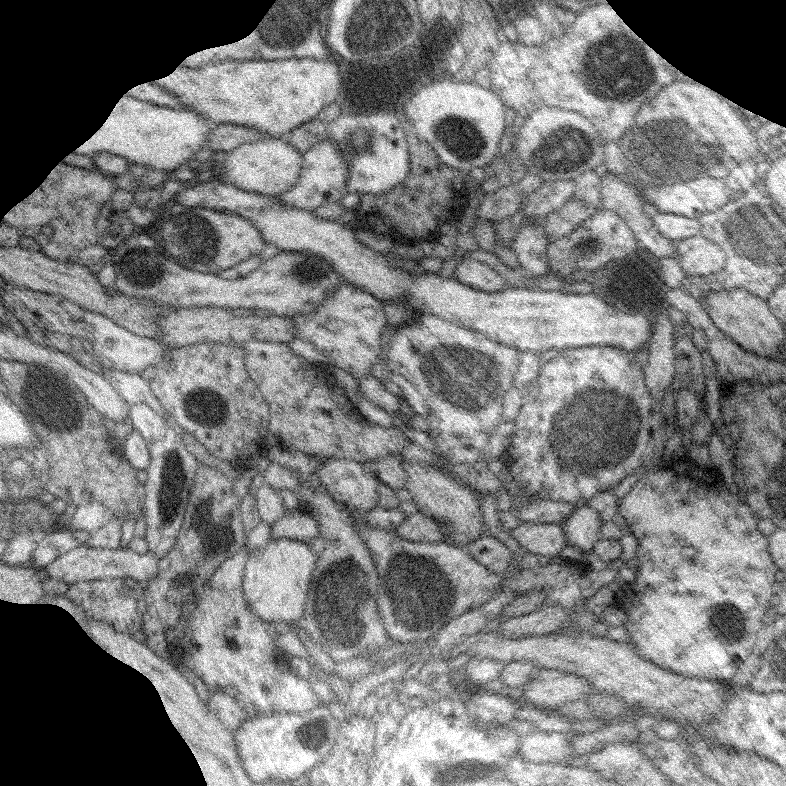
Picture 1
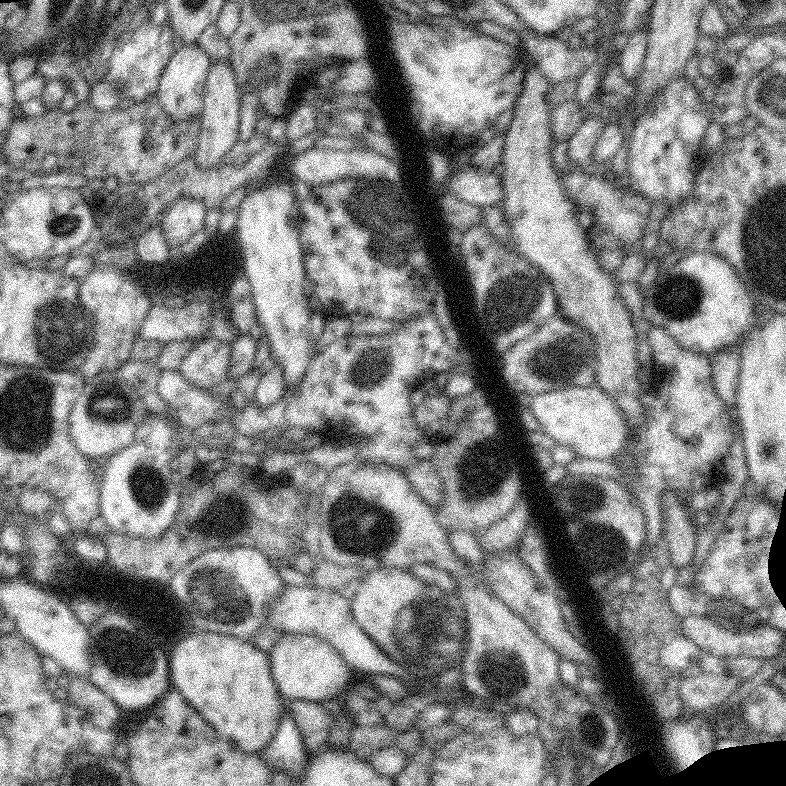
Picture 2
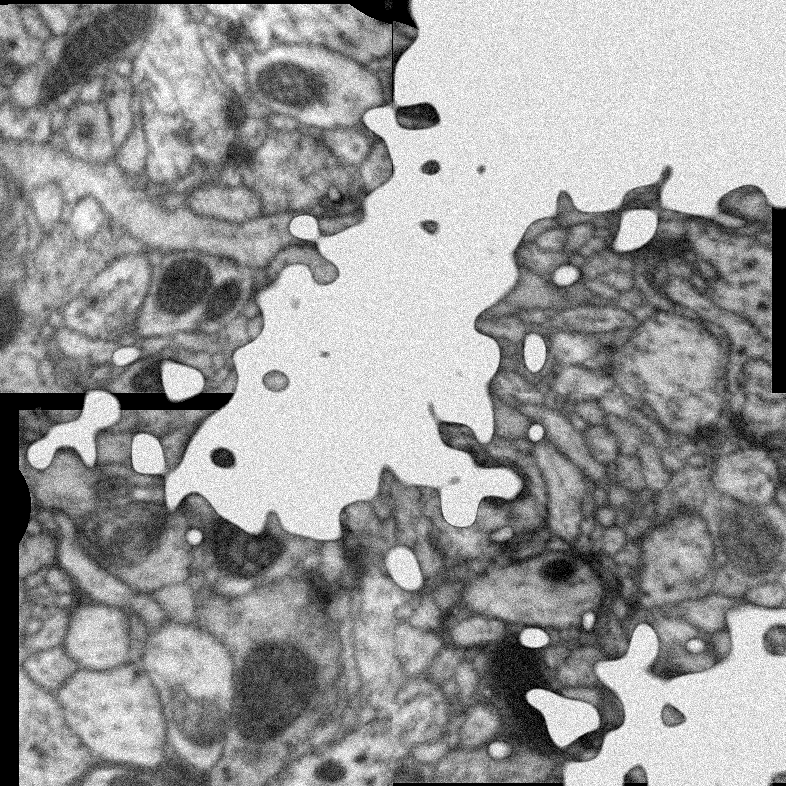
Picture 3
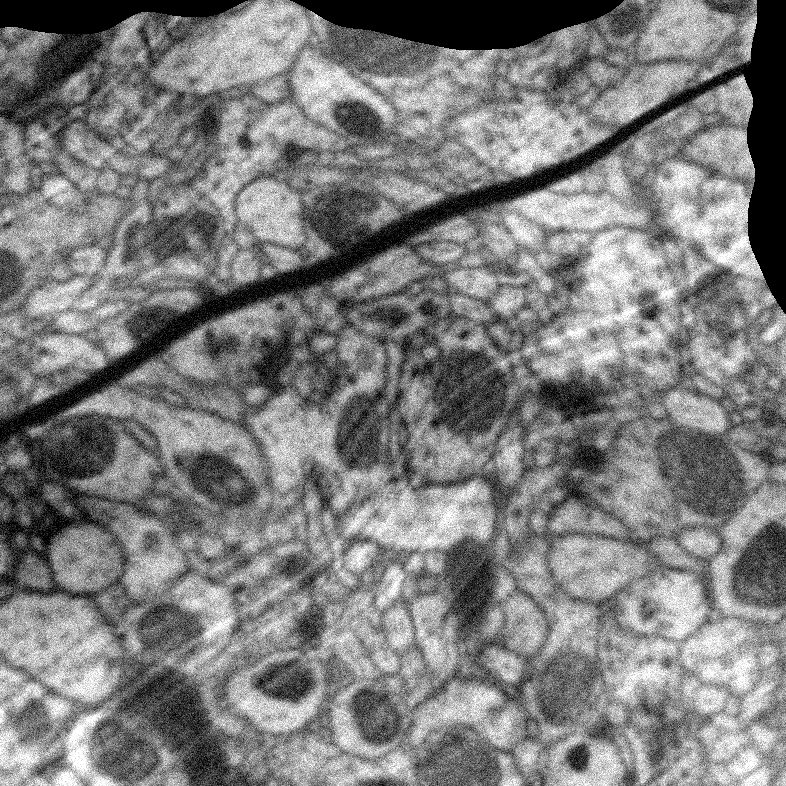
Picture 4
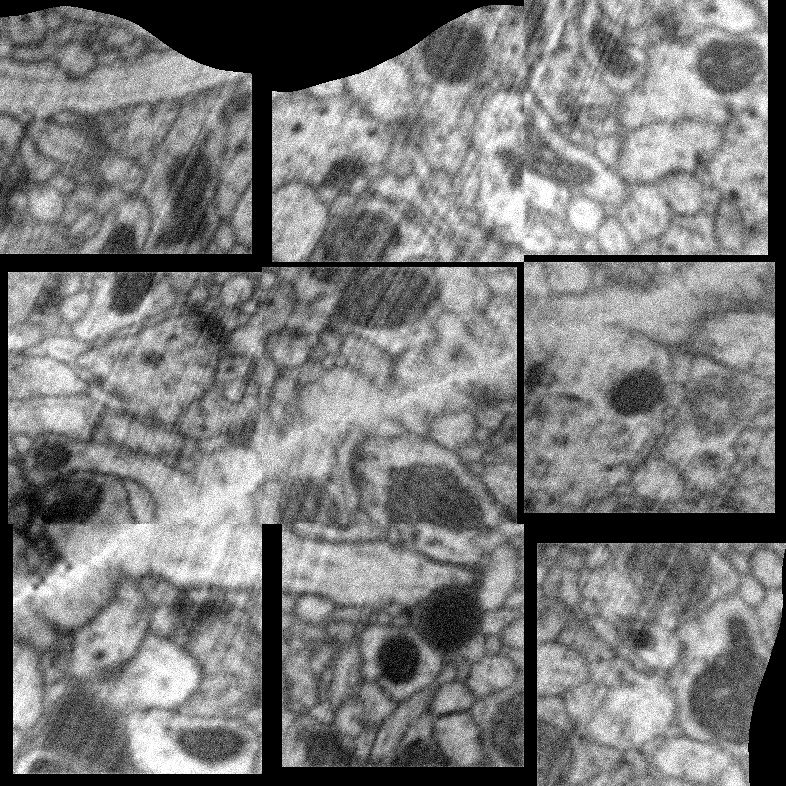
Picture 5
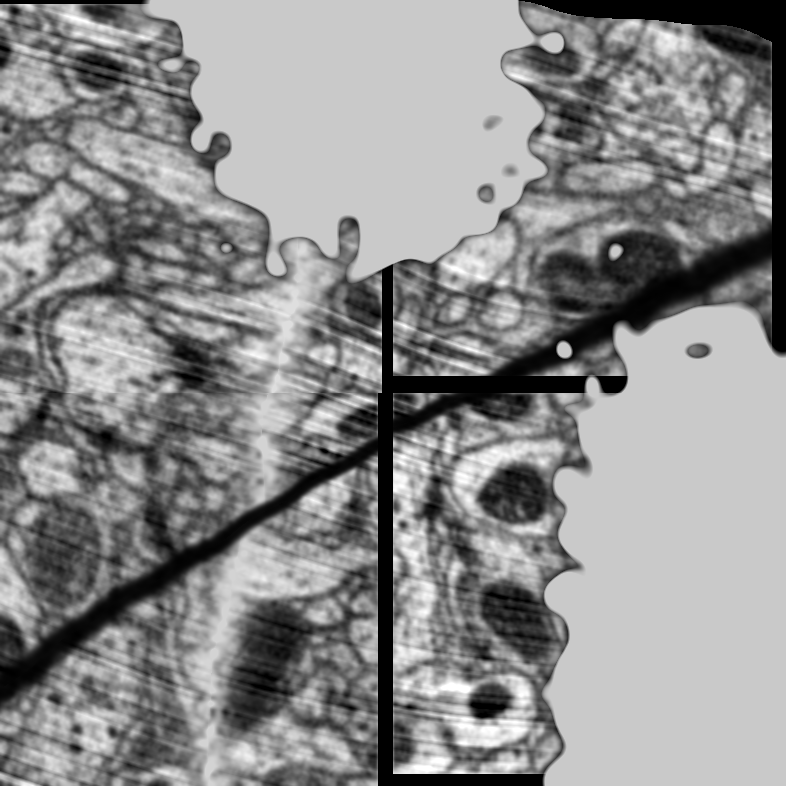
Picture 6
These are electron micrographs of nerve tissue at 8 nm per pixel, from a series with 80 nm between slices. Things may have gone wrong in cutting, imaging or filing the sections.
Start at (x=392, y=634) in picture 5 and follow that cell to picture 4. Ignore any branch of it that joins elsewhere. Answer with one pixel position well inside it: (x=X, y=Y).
(x=436, y=628)

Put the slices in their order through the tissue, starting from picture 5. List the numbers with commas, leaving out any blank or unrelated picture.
5, 1, 4, 2, 6, 3

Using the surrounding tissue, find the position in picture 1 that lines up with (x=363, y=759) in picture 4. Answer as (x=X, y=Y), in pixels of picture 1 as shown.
(x=577, y=109)

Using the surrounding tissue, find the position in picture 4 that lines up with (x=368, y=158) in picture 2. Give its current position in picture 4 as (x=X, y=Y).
(x=521, y=400)

